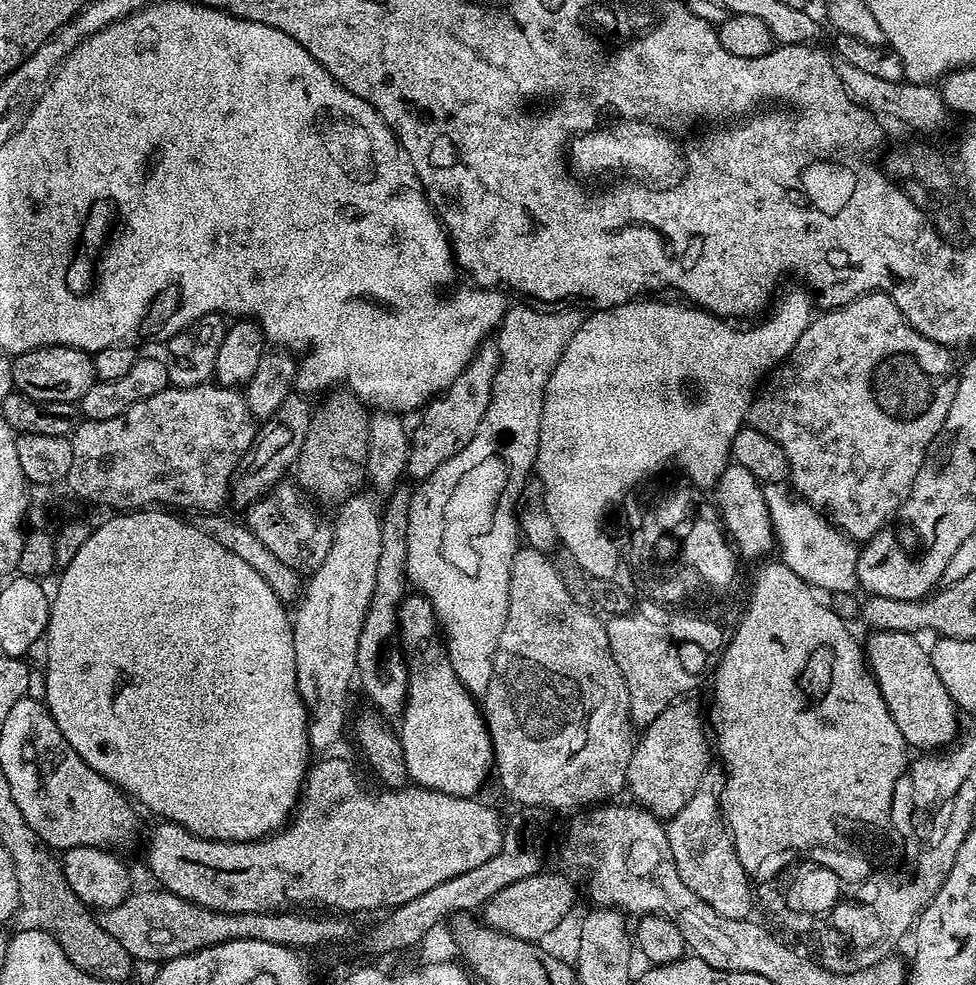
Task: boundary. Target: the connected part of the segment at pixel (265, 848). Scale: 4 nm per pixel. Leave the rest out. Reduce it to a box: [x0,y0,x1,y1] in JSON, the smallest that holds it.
[148,756,505,914]

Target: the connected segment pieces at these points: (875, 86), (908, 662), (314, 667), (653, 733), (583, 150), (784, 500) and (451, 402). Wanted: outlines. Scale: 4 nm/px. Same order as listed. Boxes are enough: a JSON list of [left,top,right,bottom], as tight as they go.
[[836,60,946,132],[863,632,957,750],[291,490,382,749],[626,702,710,818],[570,120,676,182],[763,483,859,594],[407,343,500,481]]

